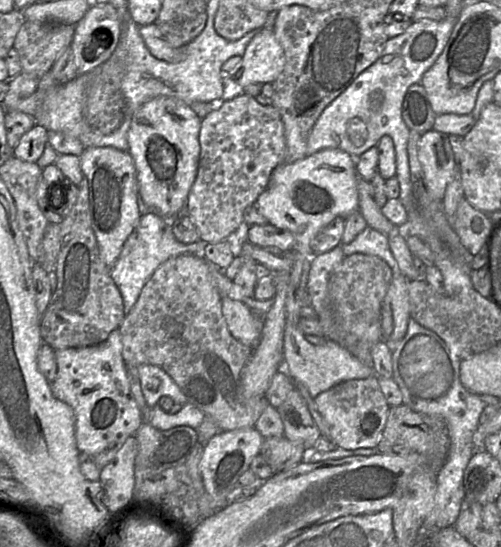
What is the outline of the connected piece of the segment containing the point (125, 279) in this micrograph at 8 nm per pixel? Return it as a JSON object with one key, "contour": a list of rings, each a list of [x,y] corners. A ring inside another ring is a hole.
{"contour":[[[153,212],[142,216],[138,227],[125,242],[118,260],[110,268],[110,276],[123,299],[124,313],[130,312],[143,286],[164,261],[182,254],[196,254],[203,249],[204,244],[206,243],[201,240],[191,244],[181,243],[175,238],[169,220],[163,219]]]}

